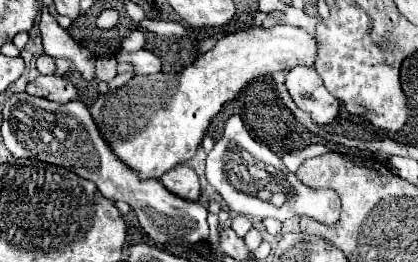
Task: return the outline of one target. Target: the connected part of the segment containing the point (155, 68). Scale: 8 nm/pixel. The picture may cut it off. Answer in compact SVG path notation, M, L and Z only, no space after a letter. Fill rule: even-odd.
M139 50L135 54L127 54L127 56L119 56L119 62L131 62L137 70L137 74L155 74L155 72L161 72L163 66L161 66L161 60L149 52L149 50Z

